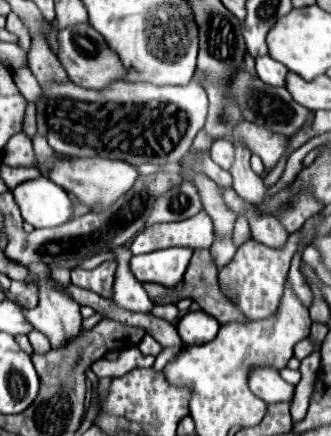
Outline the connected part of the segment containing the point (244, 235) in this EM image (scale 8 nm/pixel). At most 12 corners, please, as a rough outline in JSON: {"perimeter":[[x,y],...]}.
{"perimeter":[[238,218],[234,226],[234,242],[240,246],[248,240],[248,222]]}

